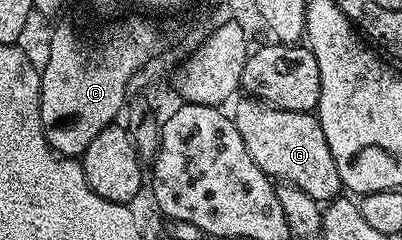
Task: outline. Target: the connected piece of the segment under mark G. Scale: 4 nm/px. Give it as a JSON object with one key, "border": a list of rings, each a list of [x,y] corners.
{"border":[[[249,95],[243,101],[235,100],[232,120],[236,131],[240,131],[240,139],[244,139],[244,147],[248,147],[248,155],[252,155],[252,163],[260,167],[267,177],[278,183],[295,185],[304,191],[304,195],[312,195],[320,203],[329,203],[343,192],[344,186],[336,171],[336,163],[332,159],[332,151],[328,151],[328,139],[324,139],[324,127],[320,127],[314,113],[300,111],[284,111],[259,101]]]}

